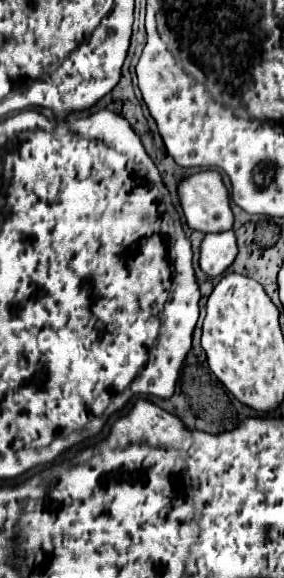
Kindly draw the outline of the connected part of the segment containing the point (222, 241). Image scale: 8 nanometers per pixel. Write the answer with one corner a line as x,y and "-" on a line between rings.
233,230
205,234
201,242
199,266
207,276
219,276
233,264
235,256
237,256
237,244

